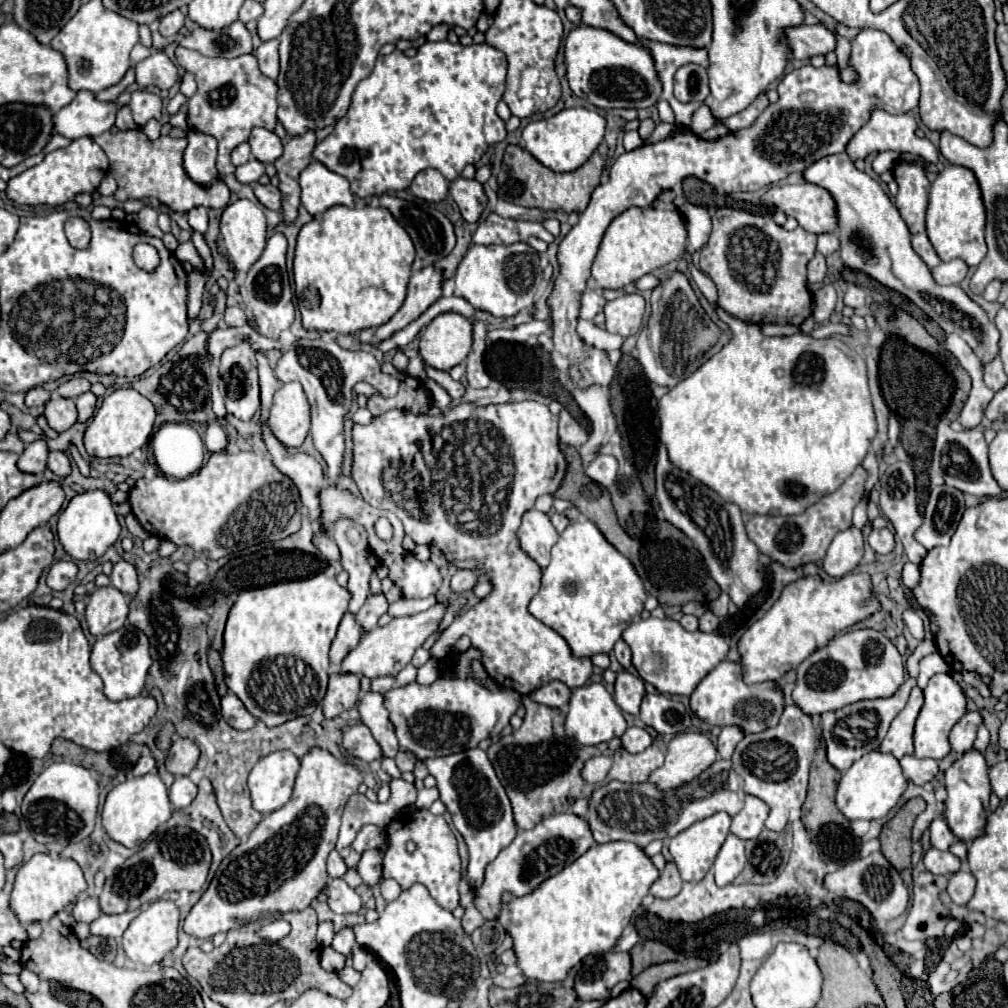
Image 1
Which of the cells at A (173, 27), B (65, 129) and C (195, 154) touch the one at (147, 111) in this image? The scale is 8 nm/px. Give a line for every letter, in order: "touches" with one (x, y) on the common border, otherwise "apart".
A: apart
B: touches (130, 94)
C: apart

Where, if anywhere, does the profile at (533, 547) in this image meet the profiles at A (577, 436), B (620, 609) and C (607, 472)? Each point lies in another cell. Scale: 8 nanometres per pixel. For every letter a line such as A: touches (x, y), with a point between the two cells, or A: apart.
A: apart
B: touches (551, 551)
C: apart

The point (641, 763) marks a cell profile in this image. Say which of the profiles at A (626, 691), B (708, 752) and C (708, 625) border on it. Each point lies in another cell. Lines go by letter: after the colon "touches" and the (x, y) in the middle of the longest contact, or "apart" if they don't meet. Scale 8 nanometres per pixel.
A: apart
B: touches (660, 766)
C: apart

